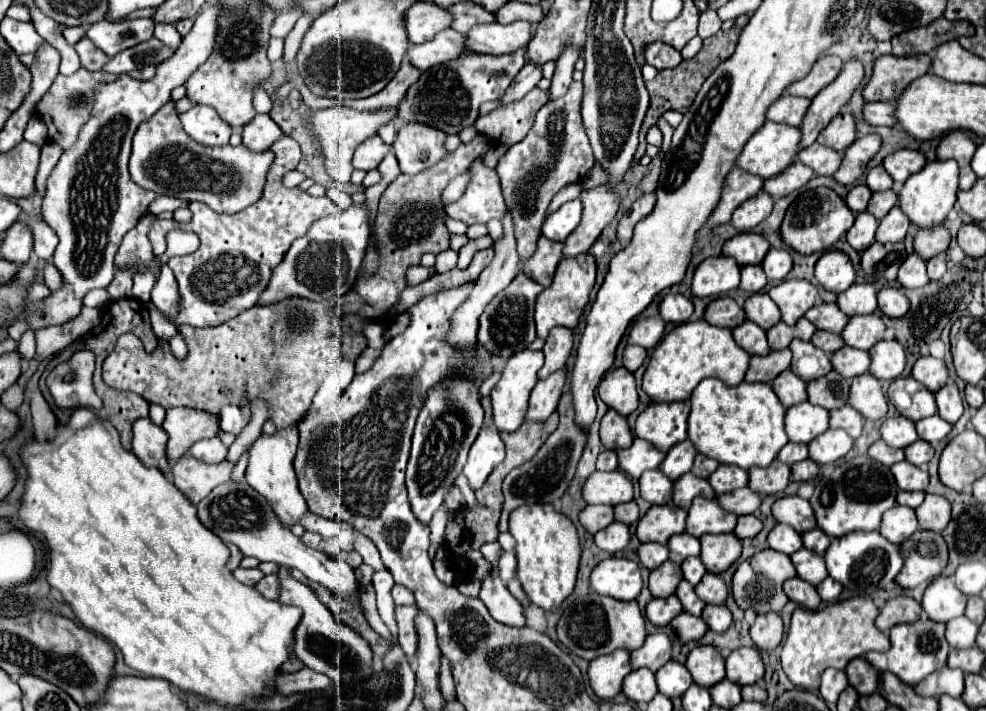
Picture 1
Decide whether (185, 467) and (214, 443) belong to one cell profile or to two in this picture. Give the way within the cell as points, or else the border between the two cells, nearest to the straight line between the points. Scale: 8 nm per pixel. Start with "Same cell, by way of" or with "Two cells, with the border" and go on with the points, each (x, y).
Two cells, with the border (187, 455), (196, 457), (198, 460), (201, 460), (206, 464), (219, 464), (220, 462), (223, 462), (226, 459)

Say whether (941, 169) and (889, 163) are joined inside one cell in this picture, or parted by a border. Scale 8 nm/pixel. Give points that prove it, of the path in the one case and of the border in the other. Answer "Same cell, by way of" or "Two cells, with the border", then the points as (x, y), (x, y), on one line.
Two cells, with the border (898, 193), (902, 191), (906, 180), (910, 176), (921, 172), (928, 162)

